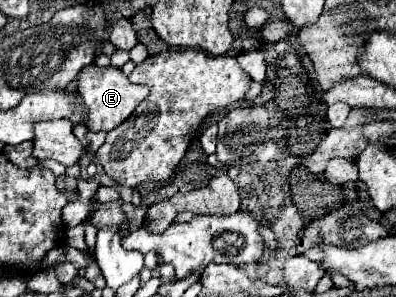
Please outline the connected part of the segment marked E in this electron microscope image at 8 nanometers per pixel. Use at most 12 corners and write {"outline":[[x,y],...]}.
{"outline":[[87,65],[87,129],[111,131],[149,95],[117,67]]}

